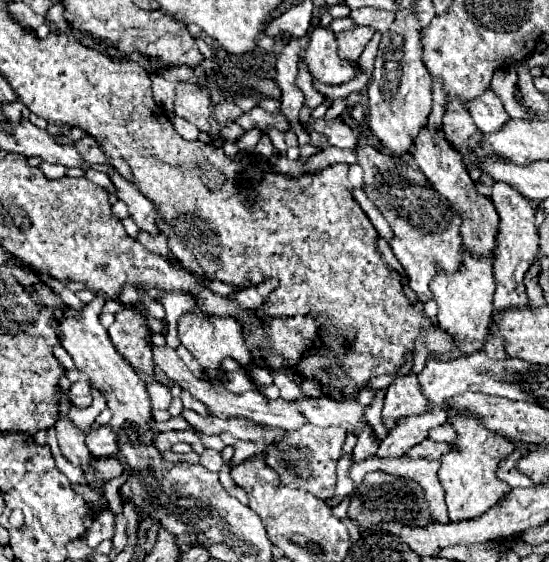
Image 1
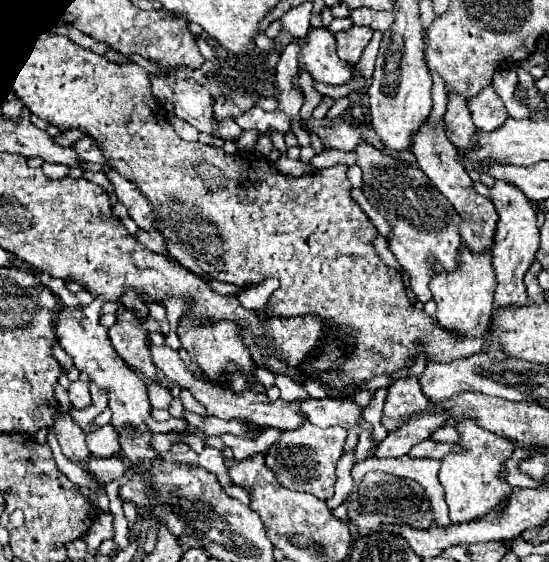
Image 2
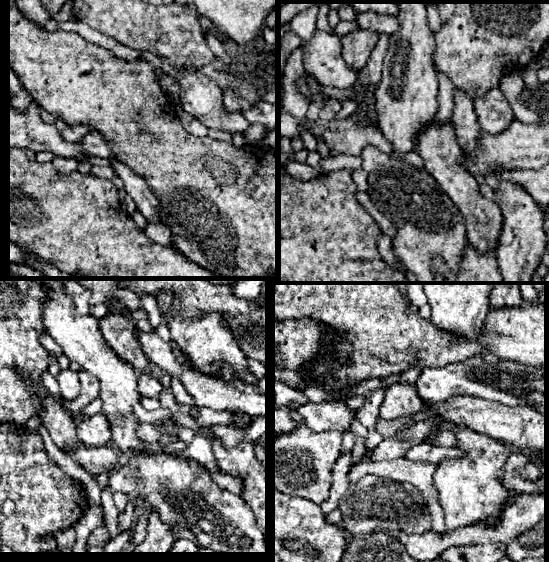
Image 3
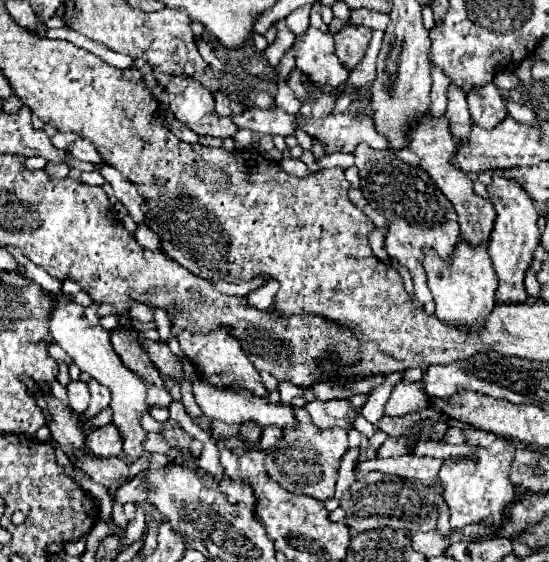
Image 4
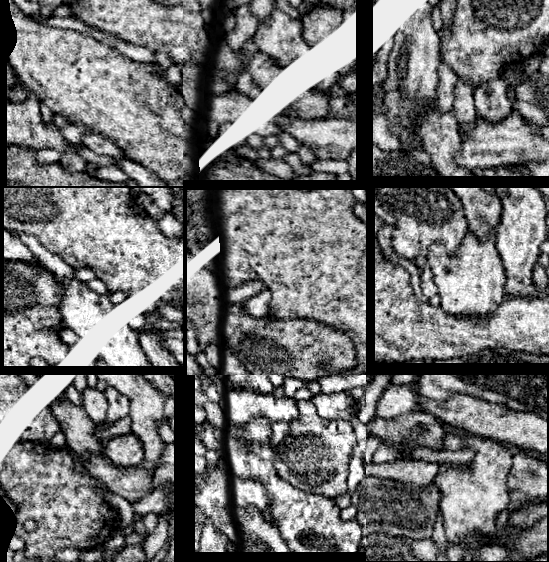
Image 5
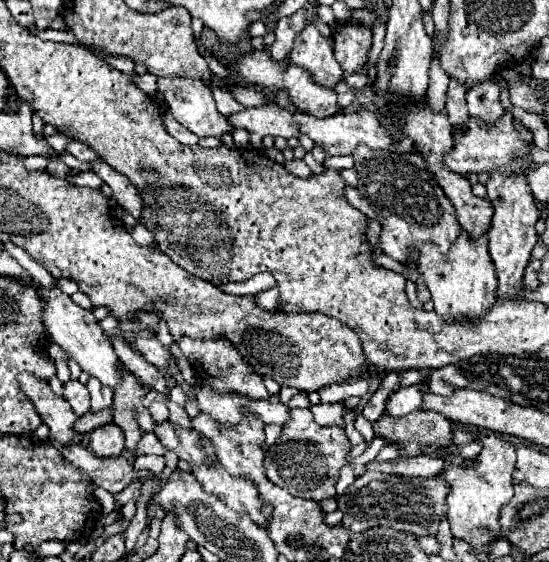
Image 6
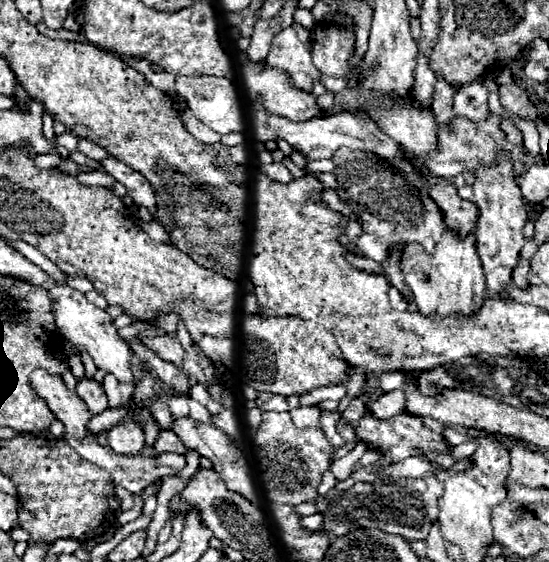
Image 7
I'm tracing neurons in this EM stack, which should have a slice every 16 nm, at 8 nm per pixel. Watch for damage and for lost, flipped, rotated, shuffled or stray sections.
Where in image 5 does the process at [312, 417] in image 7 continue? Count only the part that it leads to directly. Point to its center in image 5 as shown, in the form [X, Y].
[329, 406]

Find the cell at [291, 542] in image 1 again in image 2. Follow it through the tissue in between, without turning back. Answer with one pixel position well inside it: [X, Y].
[302, 527]

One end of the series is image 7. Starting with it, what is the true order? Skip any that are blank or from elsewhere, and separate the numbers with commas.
7, 6, 5, 4, 3, 2, 1

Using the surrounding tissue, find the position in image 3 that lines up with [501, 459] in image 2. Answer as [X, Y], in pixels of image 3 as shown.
[496, 462]

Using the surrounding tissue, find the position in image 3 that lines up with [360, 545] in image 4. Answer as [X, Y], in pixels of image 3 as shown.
[355, 548]

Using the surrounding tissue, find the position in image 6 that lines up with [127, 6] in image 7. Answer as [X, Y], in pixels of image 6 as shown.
[112, 8]

